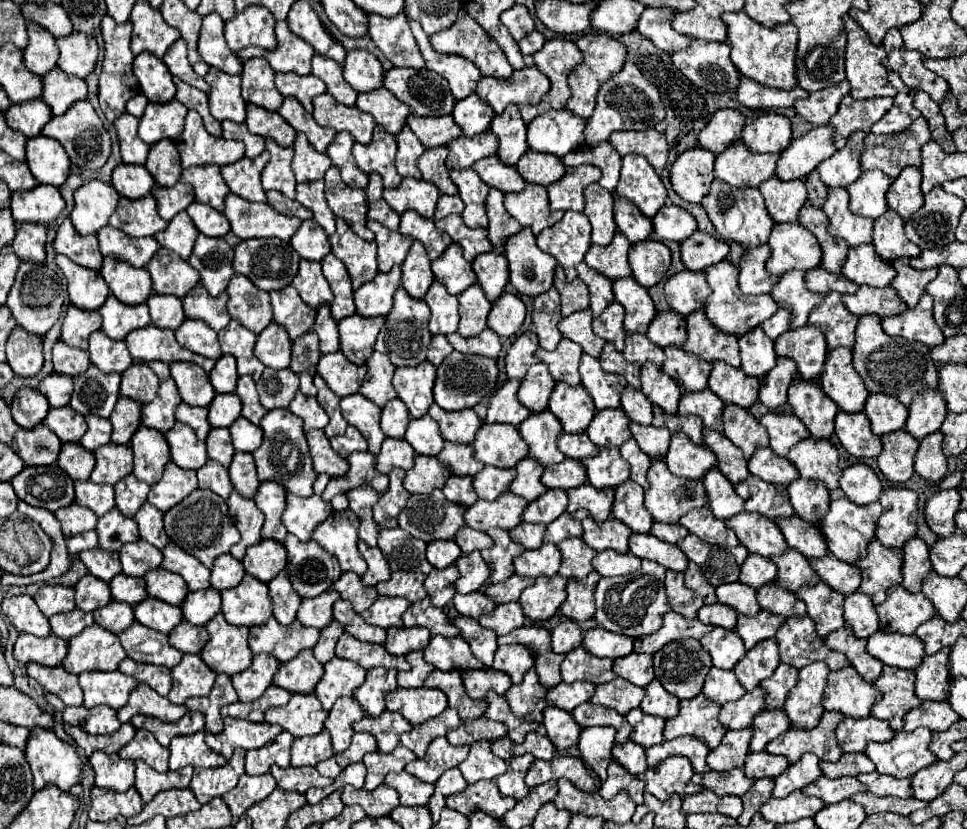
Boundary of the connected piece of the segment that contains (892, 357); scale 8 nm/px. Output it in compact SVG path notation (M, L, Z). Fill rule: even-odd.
M865 316L859 318L857 340L853 346L853 368L859 372L859 376L865 382L865 388L869 394L885 394L899 398L901 404L909 406L915 394L919 394L925 388L937 388L939 386L939 372L937 366L931 360L931 348L921 342L909 342L905 338L891 338L881 328L881 318L877 316Z

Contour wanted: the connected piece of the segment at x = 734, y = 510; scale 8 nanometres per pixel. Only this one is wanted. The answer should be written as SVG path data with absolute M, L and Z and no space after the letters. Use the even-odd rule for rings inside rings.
M713 468L711 472L705 474L703 478L707 498L709 498L709 508L715 518L719 520L731 520L743 510L741 498L735 494L733 484L717 470Z

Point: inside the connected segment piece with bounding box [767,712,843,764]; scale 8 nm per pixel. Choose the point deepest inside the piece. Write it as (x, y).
(821, 741)

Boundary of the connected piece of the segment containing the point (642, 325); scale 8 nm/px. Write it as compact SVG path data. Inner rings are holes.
M627 276L613 282L615 300L625 308L625 332L627 334L645 334L647 326L655 318L657 310L643 286Z

